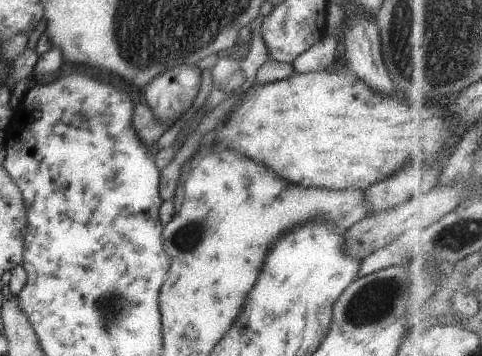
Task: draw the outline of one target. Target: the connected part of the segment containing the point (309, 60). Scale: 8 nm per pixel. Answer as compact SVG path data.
M326 32L321 39L294 58L291 63L294 72L308 73L330 68L332 62L336 59L334 52L336 52L337 41L334 35Z

